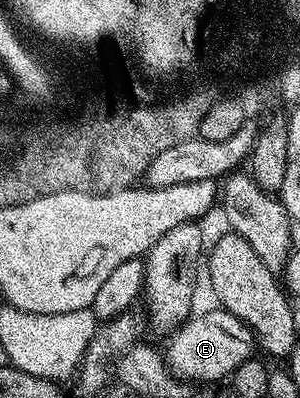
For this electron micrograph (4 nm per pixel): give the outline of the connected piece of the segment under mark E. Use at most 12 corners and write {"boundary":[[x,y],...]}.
{"boundary":[[231,312],[177,327],[167,365],[182,380],[228,379],[255,354]]}

